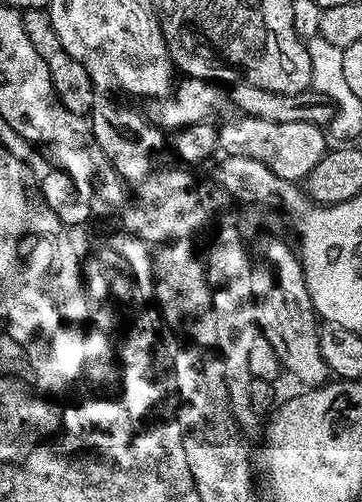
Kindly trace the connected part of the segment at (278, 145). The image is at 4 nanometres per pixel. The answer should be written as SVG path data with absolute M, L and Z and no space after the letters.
M241 113L238 119L226 118L225 124L220 124L220 150L225 155L251 157L255 161L263 161L271 173L275 173L285 183L303 181L319 165L325 156L327 144L324 134L318 133L319 128L310 123L276 123L263 121L259 117Z

